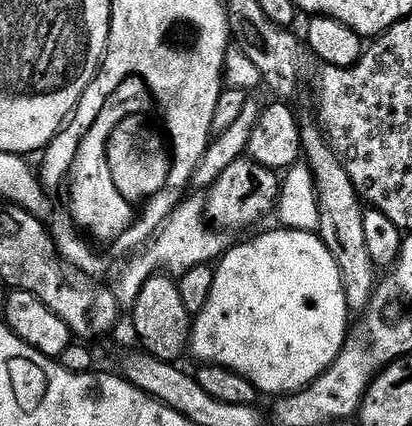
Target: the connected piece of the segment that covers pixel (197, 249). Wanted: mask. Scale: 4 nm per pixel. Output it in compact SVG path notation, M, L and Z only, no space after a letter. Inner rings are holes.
M187 195L178 208L172 210L170 217L164 221L155 232L153 239L135 255L130 265L122 272L118 285L113 285L112 291L123 309L134 307L134 300L140 294L144 282L149 276L155 275L159 270L166 274L181 274L192 270L192 266L210 264L217 261L231 247L227 233L215 230L208 223L204 211L204 200L201 195ZM142 254L142 256L140 256Z

